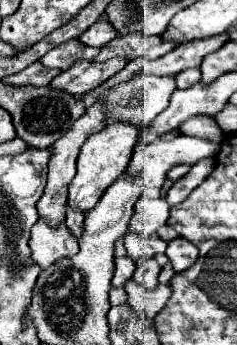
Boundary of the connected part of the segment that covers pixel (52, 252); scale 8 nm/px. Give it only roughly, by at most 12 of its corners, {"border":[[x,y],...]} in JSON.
{"border":[[36,221],[32,259],[46,269],[76,255],[78,241],[66,225],[52,229]]}

